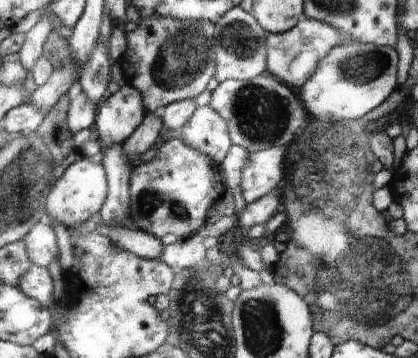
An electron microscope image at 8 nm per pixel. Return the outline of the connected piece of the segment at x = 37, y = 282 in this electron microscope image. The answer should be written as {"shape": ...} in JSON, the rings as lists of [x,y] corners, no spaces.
{"shape":[[[33,265],[29,268],[29,271],[26,271],[25,276],[21,279],[21,282],[18,283],[18,288],[28,297],[36,299],[42,303],[42,307],[49,309],[48,307],[52,301],[53,295],[53,273],[48,271],[47,268],[39,267],[38,265]]]}

